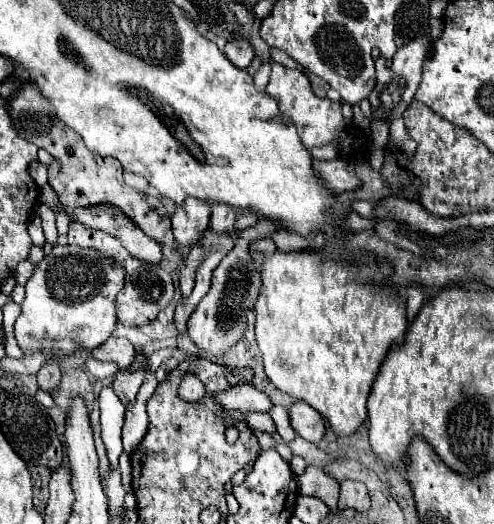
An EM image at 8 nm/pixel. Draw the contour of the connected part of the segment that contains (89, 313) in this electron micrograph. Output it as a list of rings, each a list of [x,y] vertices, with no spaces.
[[[56,244],[26,282],[22,314],[16,320],[18,346],[26,354],[38,350],[44,354],[66,352],[68,356],[78,348],[100,346],[116,328],[114,298],[122,290],[122,282],[122,266],[114,268],[110,258],[82,246]]]

